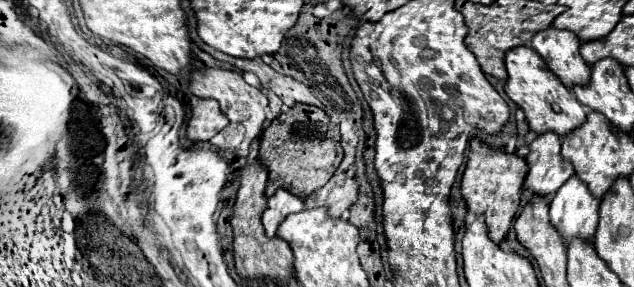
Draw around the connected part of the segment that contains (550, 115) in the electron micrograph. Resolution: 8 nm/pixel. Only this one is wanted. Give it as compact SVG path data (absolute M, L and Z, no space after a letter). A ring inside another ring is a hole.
M522 45L510 49L506 53L506 69L508 69L508 81L504 91L518 107L524 109L526 121L532 131L536 133L554 131L558 135L566 135L568 131L584 123L586 111L576 99L576 95L568 87L562 87L560 79L556 79L556 75L548 71L548 65L544 63L544 59L540 59L540 55L536 55L536 51L532 51L532 47Z

